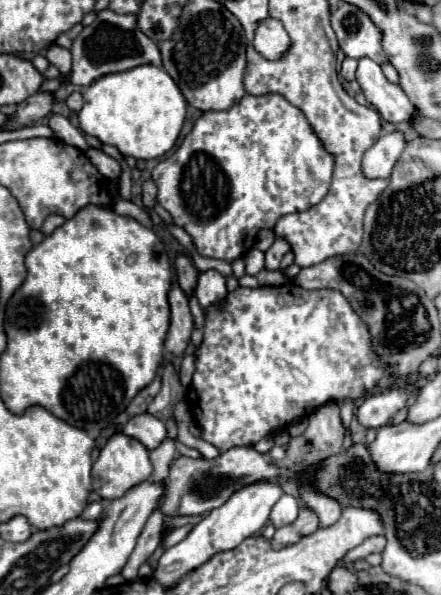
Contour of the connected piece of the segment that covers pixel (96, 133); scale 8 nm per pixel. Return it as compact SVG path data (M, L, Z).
M140 65L130 71L96 79L84 93L84 107L78 113L80 129L102 143L114 145L122 155L134 159L156 159L168 153L180 135L186 119L186 99L172 77L154 65Z

